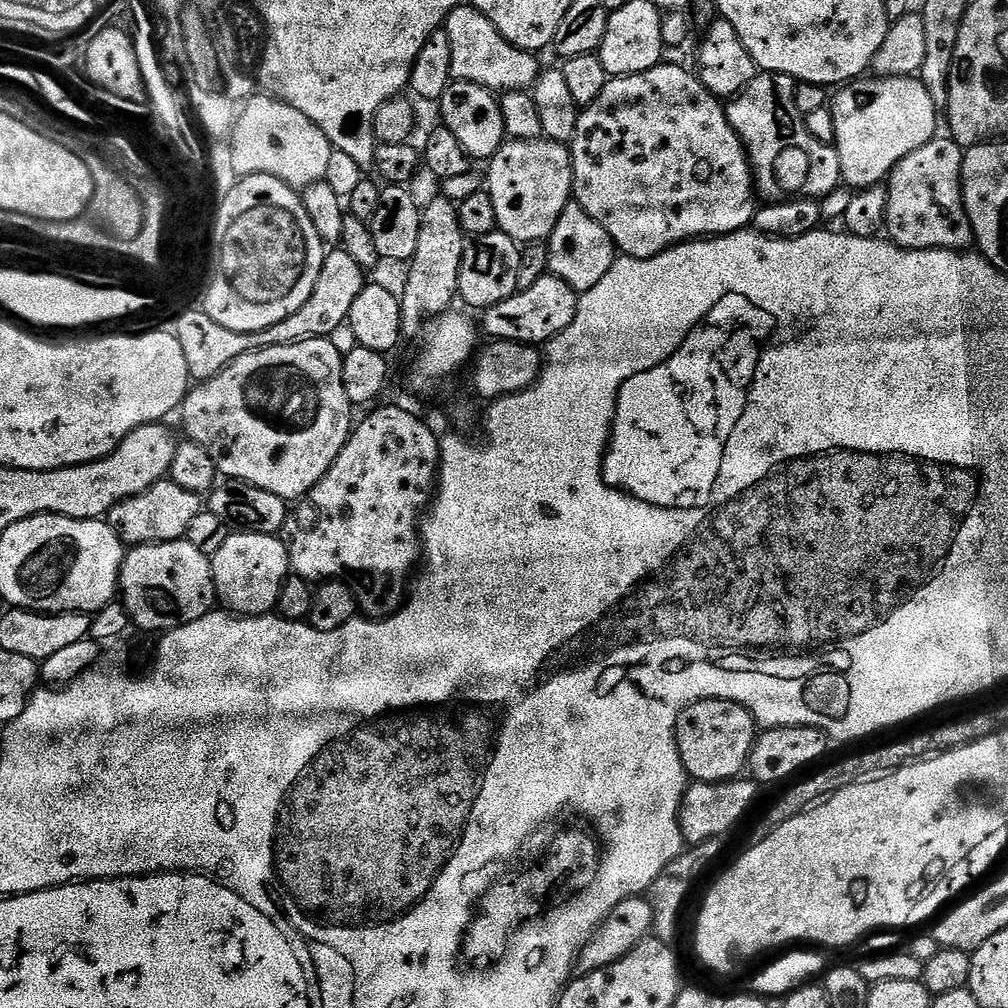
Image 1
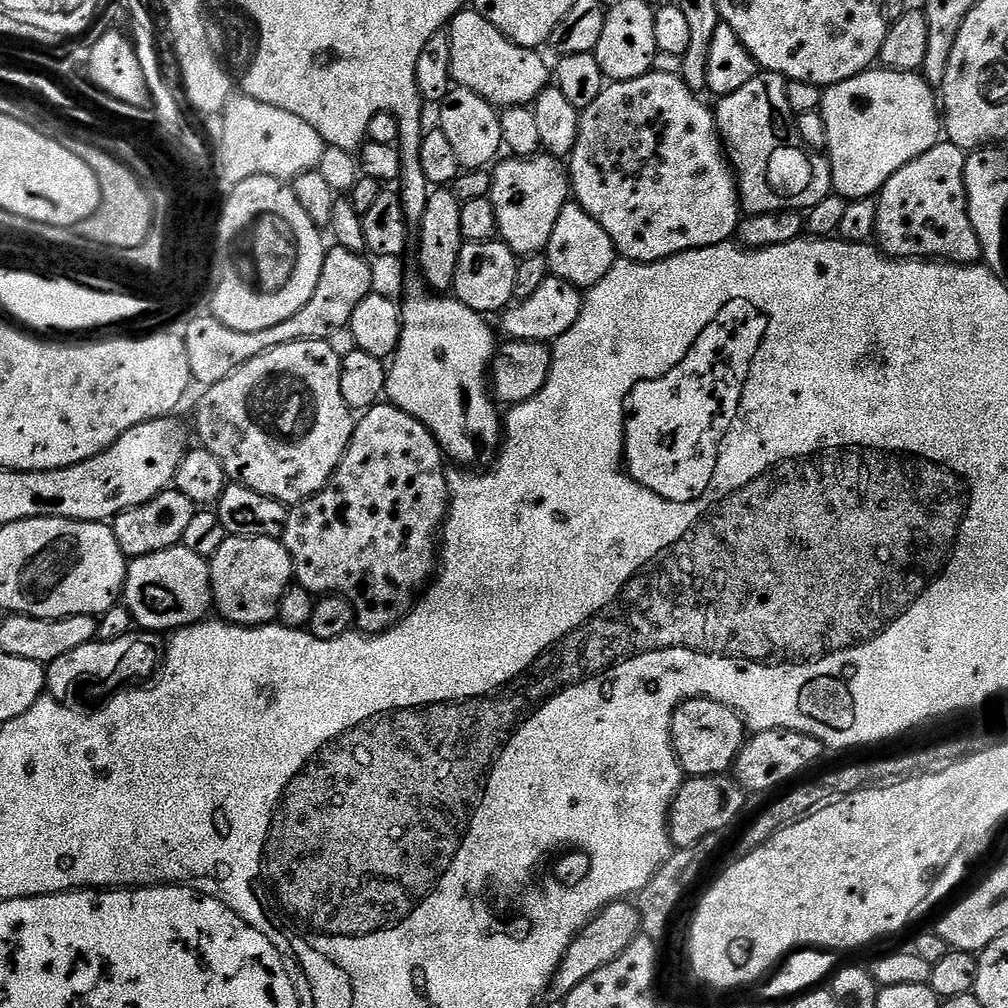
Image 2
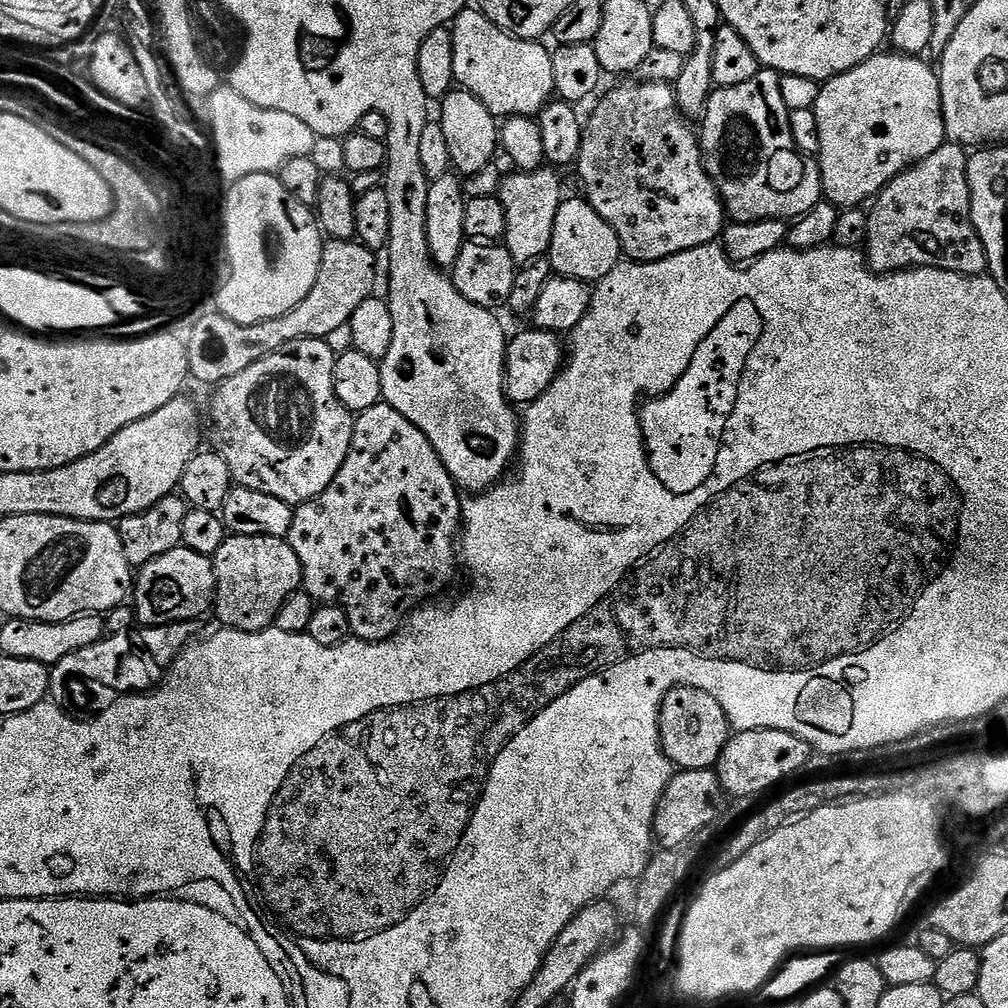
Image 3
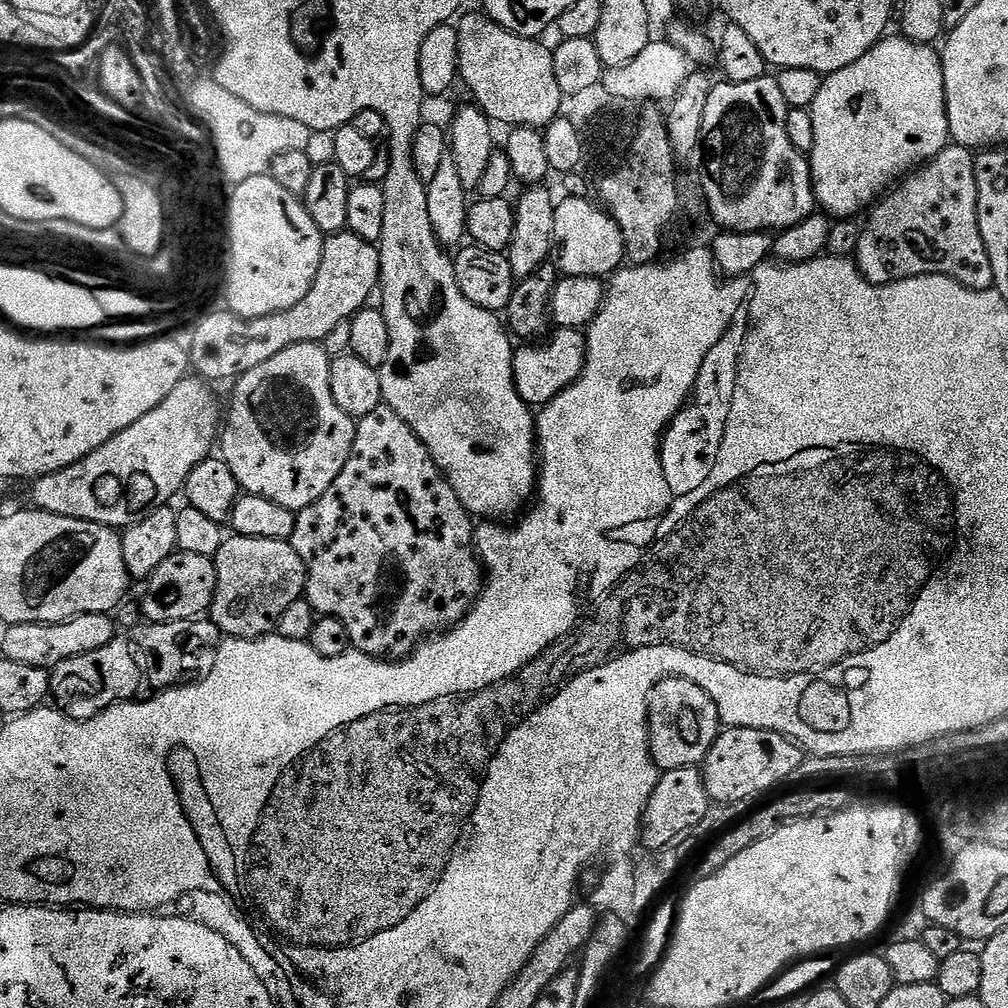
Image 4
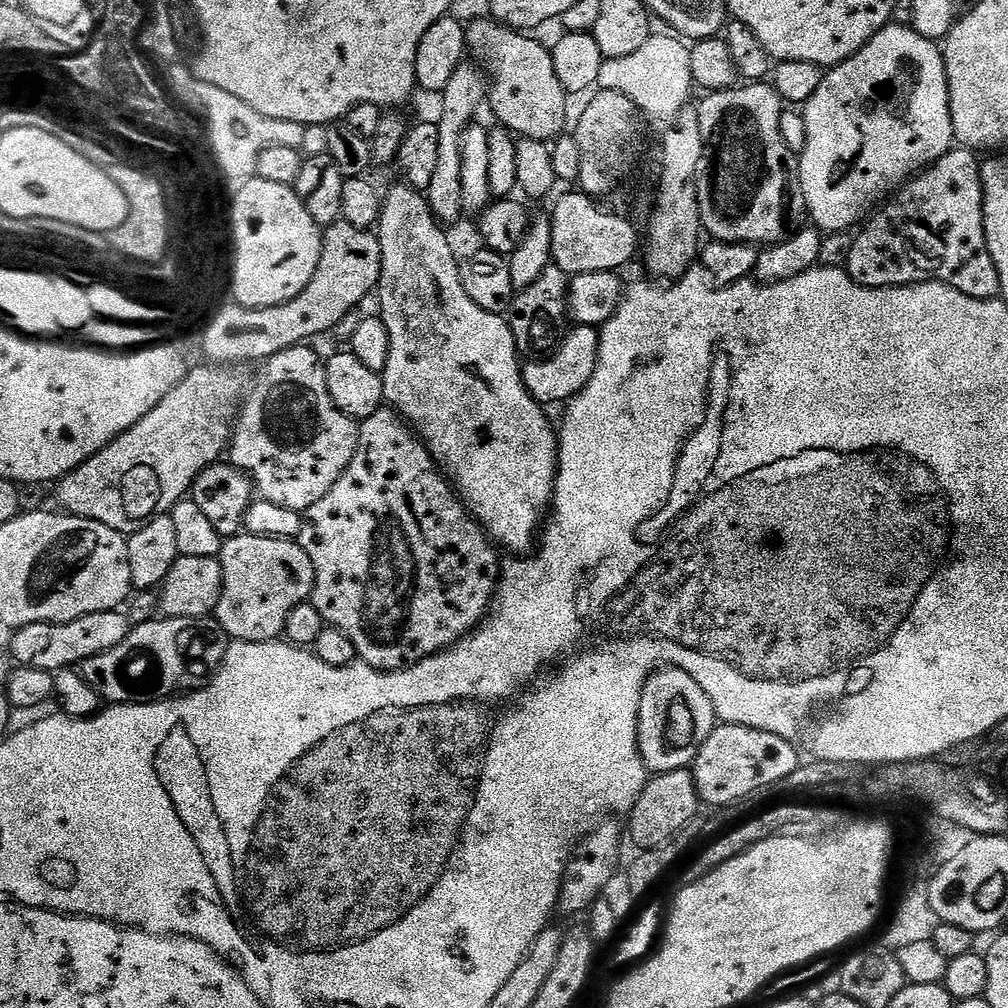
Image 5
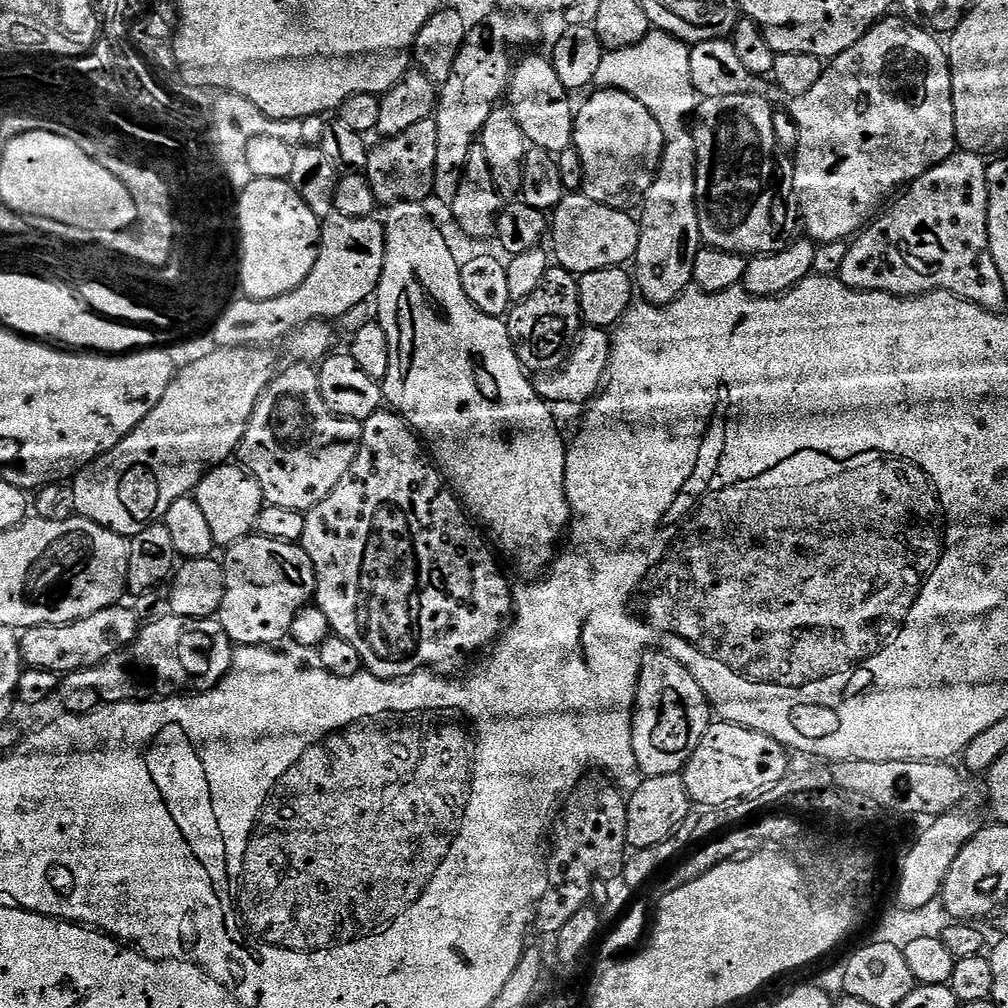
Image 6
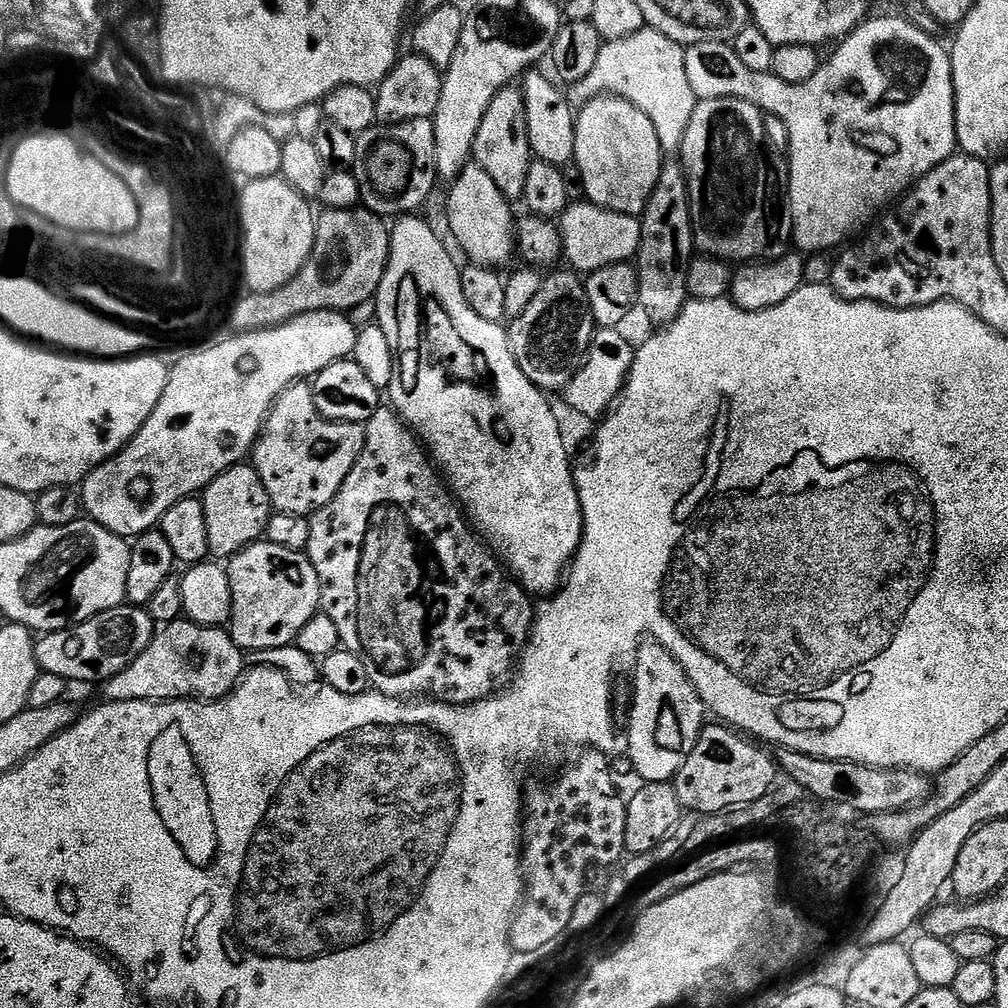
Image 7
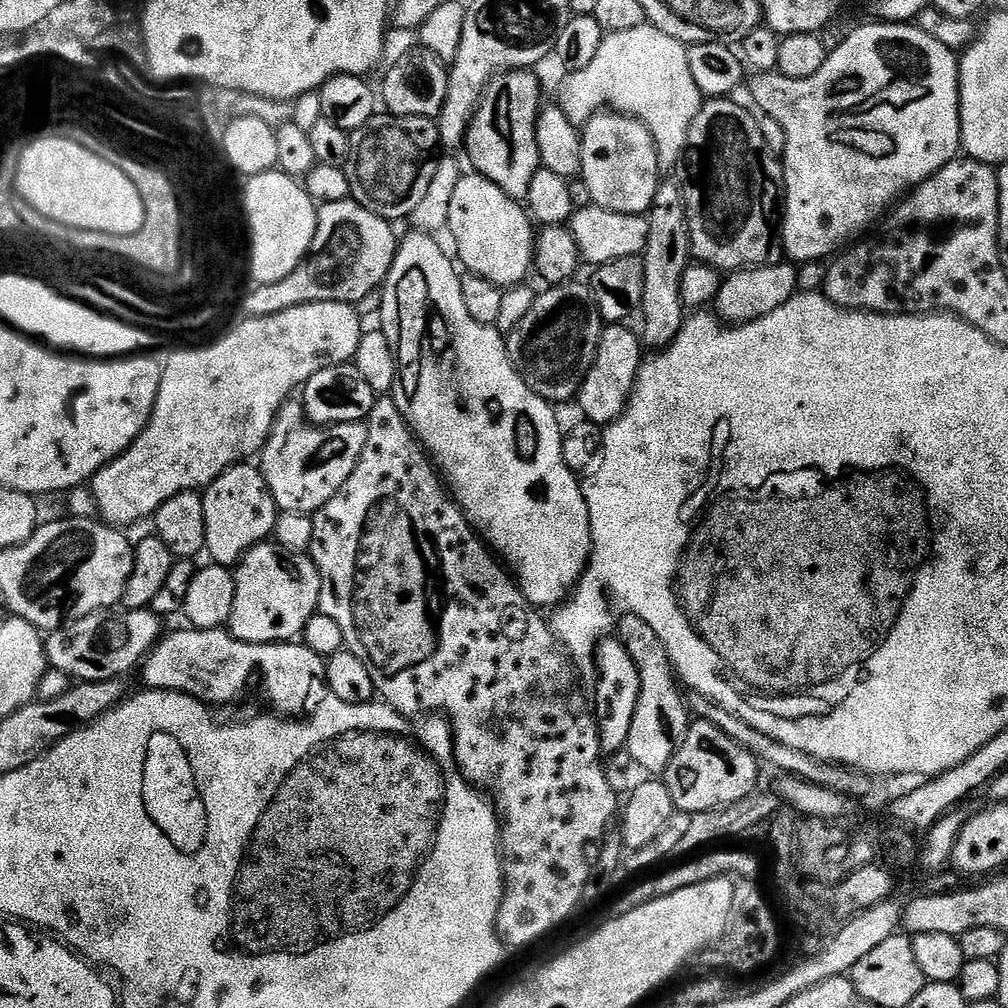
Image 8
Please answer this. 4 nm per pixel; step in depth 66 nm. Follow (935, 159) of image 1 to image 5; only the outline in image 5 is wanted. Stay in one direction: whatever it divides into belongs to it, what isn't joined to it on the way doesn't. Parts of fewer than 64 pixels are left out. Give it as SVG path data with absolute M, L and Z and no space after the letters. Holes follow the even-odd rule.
M953 147L942 159L911 177L855 233L846 265L846 271L852 275L855 284L867 288L901 288L904 284L925 284L928 280L937 280L954 286L954 290L970 298L994 300L1000 296L998 270L984 233L984 186L980 183L981 161L976 160L976 156L973 149Z

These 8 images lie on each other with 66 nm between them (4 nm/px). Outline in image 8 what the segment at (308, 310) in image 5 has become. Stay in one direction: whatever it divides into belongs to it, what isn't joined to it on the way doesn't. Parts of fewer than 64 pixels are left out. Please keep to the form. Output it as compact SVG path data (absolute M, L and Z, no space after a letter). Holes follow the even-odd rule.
M346 199L342 202L330 202L321 204L316 210L316 229L314 230L314 242L308 253L304 255L304 261L296 267L282 282L273 284L256 284L253 292L243 297L242 308L249 317L273 316L282 310L295 308L297 304L331 304L356 305L359 300L366 298L366 294L377 291L388 278L388 272L396 257L398 247L398 235L389 221L384 220L378 214L370 214L359 202L354 199Z

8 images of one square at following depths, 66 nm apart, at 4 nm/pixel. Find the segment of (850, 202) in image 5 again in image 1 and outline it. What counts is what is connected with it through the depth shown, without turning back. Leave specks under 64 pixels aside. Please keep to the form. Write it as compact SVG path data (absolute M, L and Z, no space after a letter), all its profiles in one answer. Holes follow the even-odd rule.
M877 76L872 80L861 78L853 80L841 87L840 92L831 97L830 107L834 118L835 150L838 154L840 179L848 188L859 190L875 188L881 182L887 181L895 164L906 154L918 150L937 135L936 112L938 106L933 103L926 86L916 76Z

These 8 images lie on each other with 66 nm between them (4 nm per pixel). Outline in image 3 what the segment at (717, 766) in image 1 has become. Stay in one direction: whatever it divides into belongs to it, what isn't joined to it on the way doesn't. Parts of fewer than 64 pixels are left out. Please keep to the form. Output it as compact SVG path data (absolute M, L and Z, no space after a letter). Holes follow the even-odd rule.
M672 688L660 708L660 747L677 769L715 769L728 742L728 715L710 694L697 688Z

